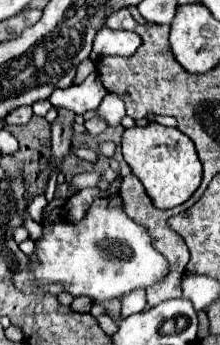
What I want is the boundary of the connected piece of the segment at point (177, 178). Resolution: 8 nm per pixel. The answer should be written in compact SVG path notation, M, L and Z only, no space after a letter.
M150 123L146 127L132 127L124 131L122 153L132 173L142 181L154 207L172 209L186 201L200 185L202 163L196 155L194 143L178 129Z

